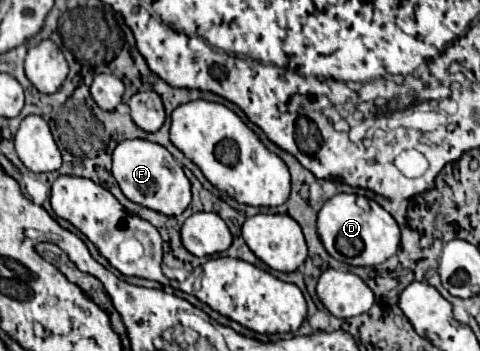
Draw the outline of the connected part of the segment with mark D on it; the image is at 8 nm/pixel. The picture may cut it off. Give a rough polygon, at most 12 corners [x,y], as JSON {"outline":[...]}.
{"outline":[[331,197],[317,231],[331,257],[379,265],[399,249],[399,225],[375,201]]}

